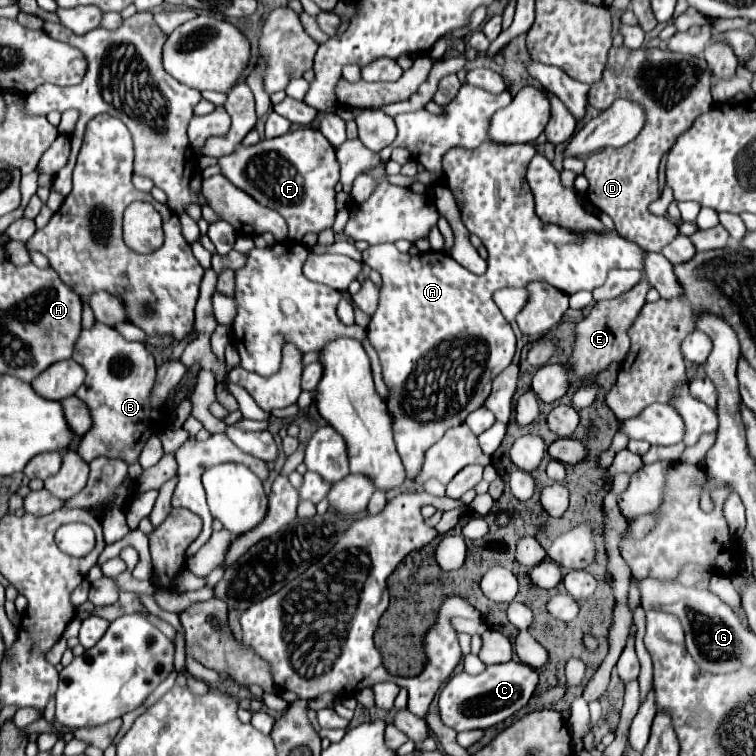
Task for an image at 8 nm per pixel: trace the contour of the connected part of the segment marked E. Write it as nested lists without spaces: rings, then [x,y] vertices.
[[[643,277],[631,291],[621,293],[615,299],[609,301],[597,301],[595,307],[591,309],[591,313],[577,323],[575,331],[577,331],[577,343],[573,349],[573,355],[569,359],[569,365],[573,367],[573,373],[581,379],[593,379],[595,375],[599,375],[609,363],[617,361],[623,363],[625,355],[629,351],[629,337],[627,337],[627,329],[631,327],[633,319],[639,315],[641,307],[645,305],[645,295],[651,289],[651,283],[647,281],[647,277]]]

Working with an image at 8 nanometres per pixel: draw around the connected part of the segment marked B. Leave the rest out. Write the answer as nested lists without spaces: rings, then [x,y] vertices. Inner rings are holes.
[[[95,323],[93,329],[83,329],[75,343],[73,359],[85,369],[87,377],[77,389],[77,397],[87,403],[91,411],[91,431],[87,431],[77,447],[85,461],[97,457],[119,457],[127,465],[139,461],[151,429],[163,431],[167,427],[167,407],[151,405],[151,389],[155,387],[155,359],[153,353],[139,341],[123,339],[113,327]],[[165,415],[165,423],[163,423]]]

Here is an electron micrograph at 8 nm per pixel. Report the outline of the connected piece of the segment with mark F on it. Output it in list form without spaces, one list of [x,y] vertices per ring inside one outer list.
[[[311,127],[289,131],[257,145],[239,145],[233,153],[219,159],[221,173],[257,203],[283,215],[289,225],[289,239],[301,241],[305,233],[321,233],[333,227],[335,185],[339,183],[339,163],[333,145]]]

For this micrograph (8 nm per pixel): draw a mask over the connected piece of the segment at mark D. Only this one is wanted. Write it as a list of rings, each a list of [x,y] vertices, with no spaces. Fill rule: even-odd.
[[[625,45],[621,47],[611,47],[609,51],[609,61],[605,69],[627,69],[627,77],[623,77],[623,93],[627,93],[627,99],[639,101],[643,105],[646,112],[646,124],[641,130],[637,143],[633,143],[633,151],[631,151],[631,143],[623,145],[619,149],[615,147],[605,147],[599,149],[595,153],[591,153],[585,159],[585,177],[589,181],[589,189],[587,189],[587,199],[603,213],[607,213],[613,223],[615,229],[621,237],[635,241],[637,245],[641,245],[643,249],[649,251],[661,251],[665,245],[669,245],[677,235],[677,225],[671,219],[665,217],[655,217],[649,213],[649,203],[659,199],[661,191],[659,191],[659,181],[657,181],[657,173],[659,173],[659,163],[663,159],[663,155],[671,149],[671,145],[675,143],[675,137],[681,135],[683,131],[687,131],[691,127],[691,123],[701,115],[707,113],[713,107],[713,97],[711,97],[711,71],[707,69],[707,61],[703,61],[701,57],[693,57],[693,55],[683,55],[683,53],[673,53],[667,49],[647,49],[647,47],[639,47],[639,49],[629,49]]]

